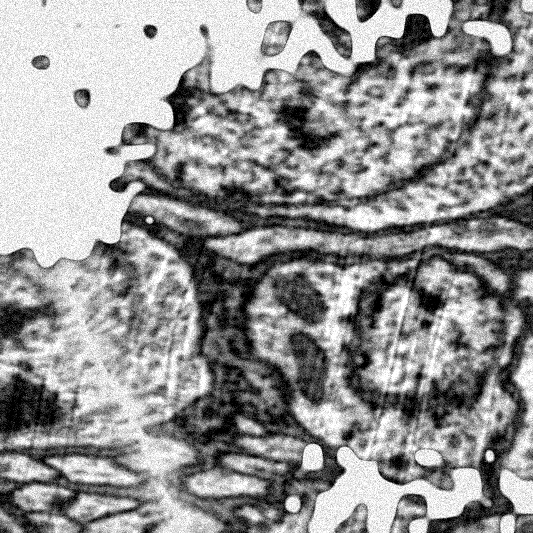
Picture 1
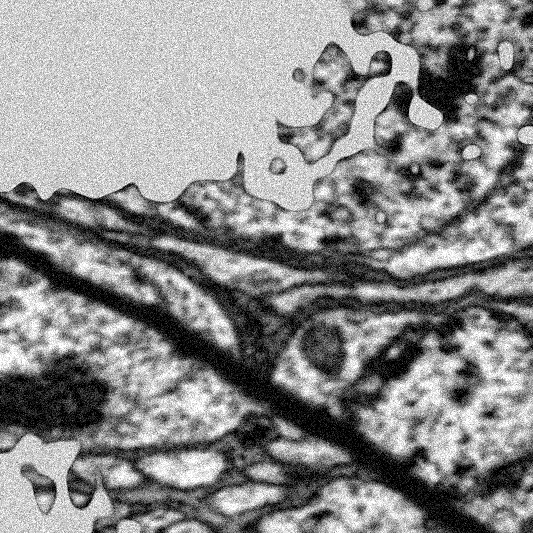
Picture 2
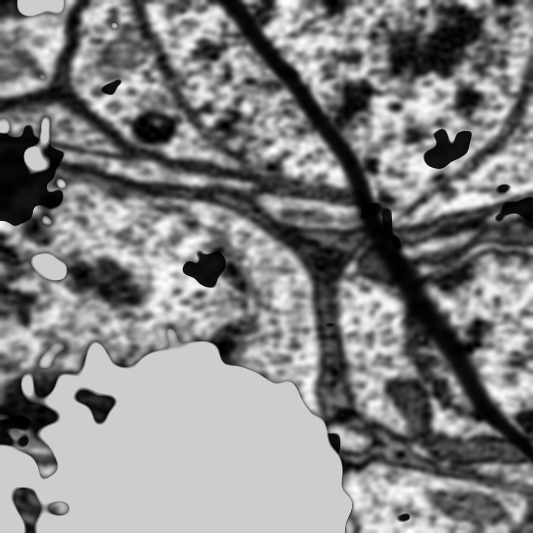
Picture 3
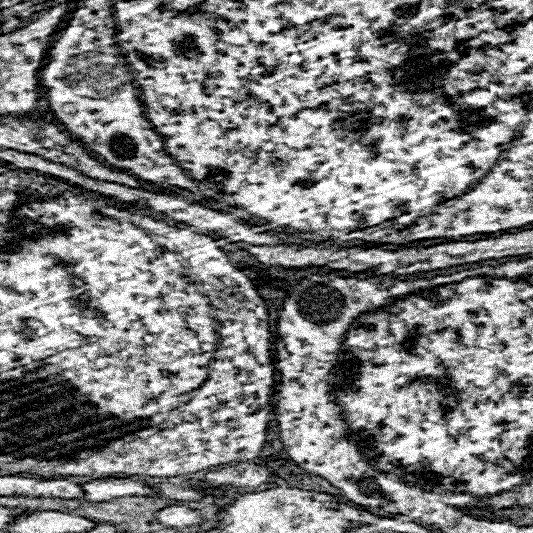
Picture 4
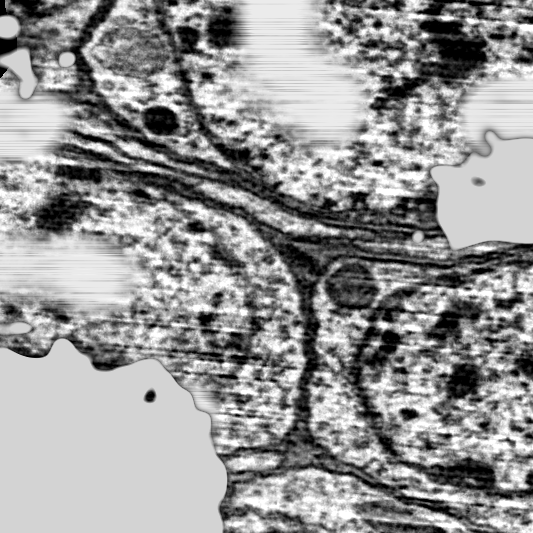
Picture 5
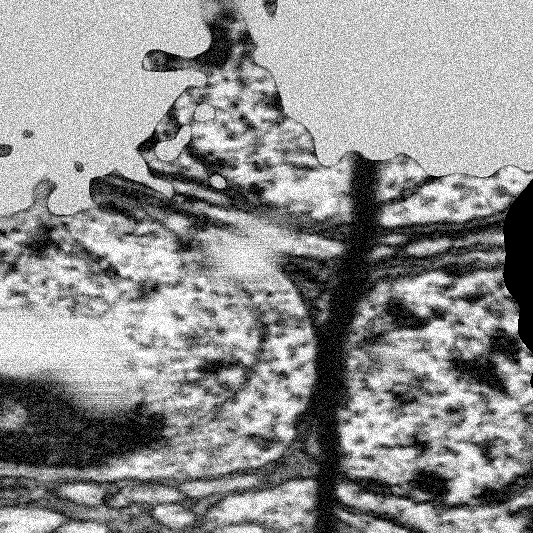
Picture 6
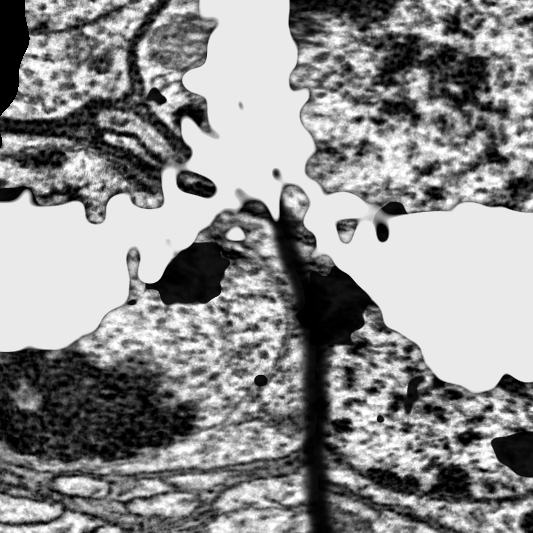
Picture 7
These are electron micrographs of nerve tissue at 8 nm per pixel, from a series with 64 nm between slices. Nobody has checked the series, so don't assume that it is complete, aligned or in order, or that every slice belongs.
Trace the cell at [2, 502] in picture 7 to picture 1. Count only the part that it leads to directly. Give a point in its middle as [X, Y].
[87, 508]

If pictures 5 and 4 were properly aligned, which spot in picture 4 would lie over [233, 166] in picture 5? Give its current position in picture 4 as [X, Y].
[196, 183]

